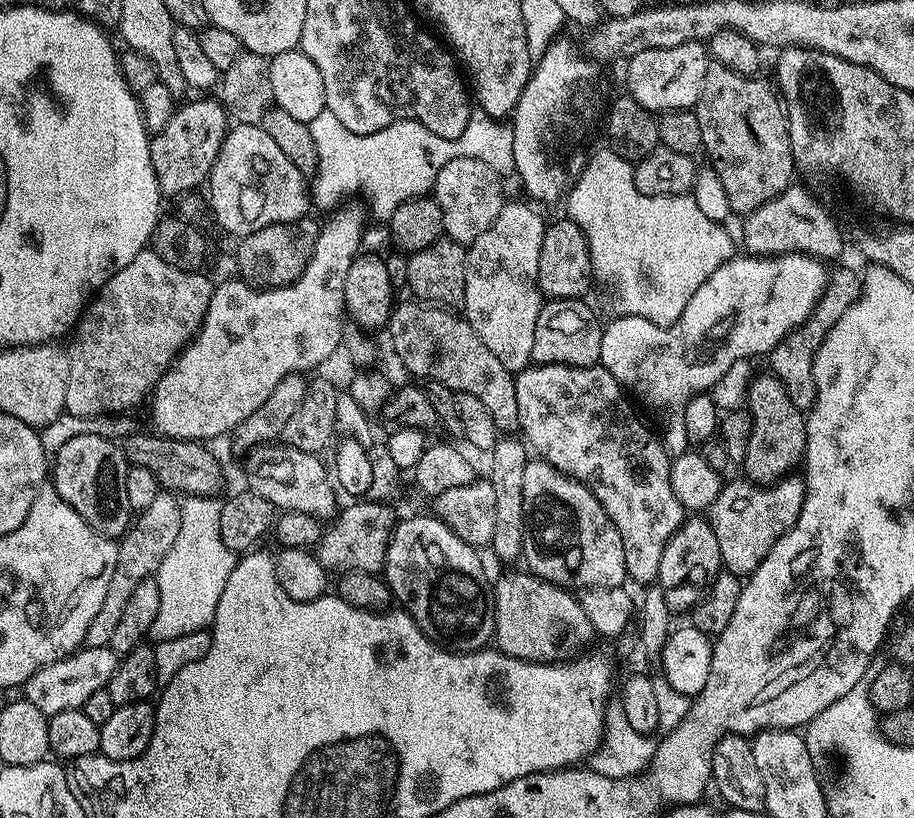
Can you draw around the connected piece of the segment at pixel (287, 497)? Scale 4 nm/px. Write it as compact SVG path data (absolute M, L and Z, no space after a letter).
M283 442L261 444L243 457L247 491L266 498L280 512L301 512L328 522L337 515L337 489L329 469L324 469L321 457L314 452L289 448Z

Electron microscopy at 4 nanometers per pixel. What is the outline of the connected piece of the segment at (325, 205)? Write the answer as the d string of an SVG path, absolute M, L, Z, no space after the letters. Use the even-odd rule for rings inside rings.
M325 110L308 124L310 138L314 138L314 150L318 150L318 166L315 176L310 180L310 200L321 208L324 214L340 207L349 198L359 197L367 211L376 220L391 221L392 212L402 206L396 200L396 180L392 180L392 125L374 134L354 134ZM360 192L360 196L358 195Z

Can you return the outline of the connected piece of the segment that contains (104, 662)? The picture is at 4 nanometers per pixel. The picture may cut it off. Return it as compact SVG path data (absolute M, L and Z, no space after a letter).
M81 647L68 656L63 656L58 662L50 662L50 666L42 666L35 674L22 685L23 699L29 700L38 710L49 717L58 714L62 710L71 708L83 708L86 698L90 694L108 687L110 678L114 678L117 653L111 648Z

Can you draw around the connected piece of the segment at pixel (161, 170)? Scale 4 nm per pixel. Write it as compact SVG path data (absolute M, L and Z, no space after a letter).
M219 99L192 100L189 104L181 103L176 113L162 126L162 130L155 133L150 140L150 162L154 166L154 178L158 178L158 186L165 197L180 198L187 193L195 193L200 184L207 181L212 173L214 162L218 158L218 150L222 150L222 142L226 138L230 127L230 117Z

